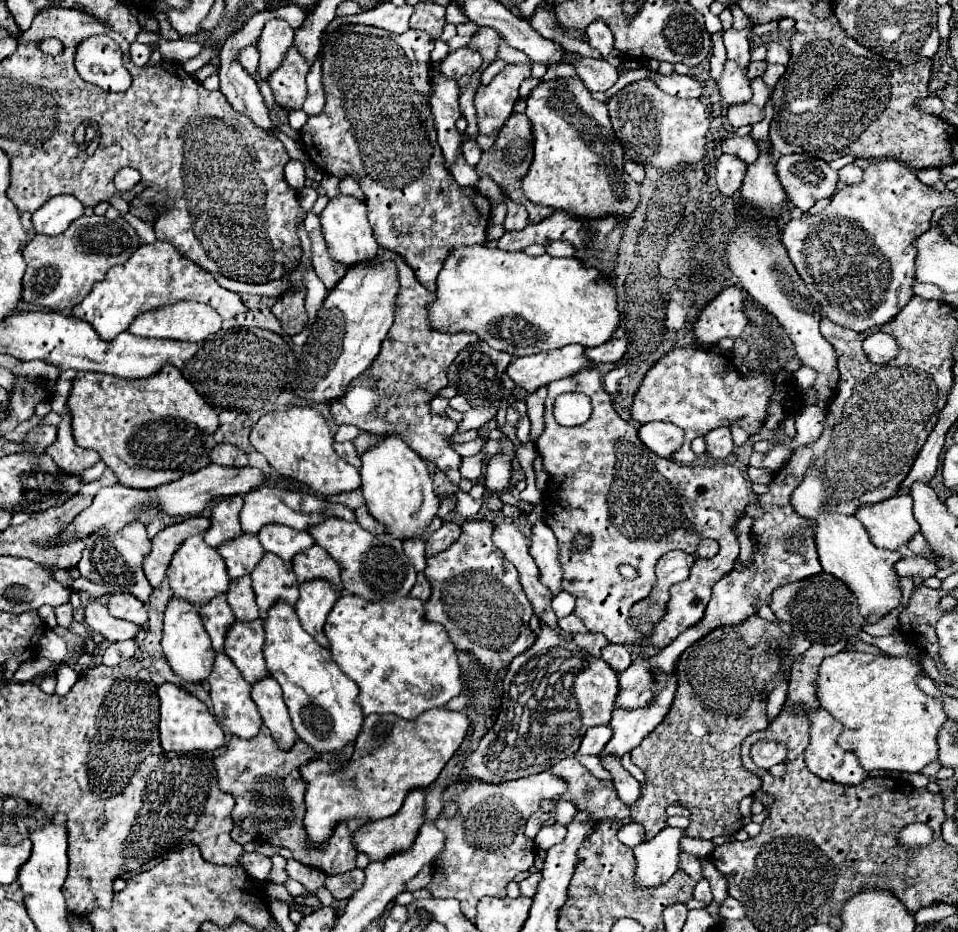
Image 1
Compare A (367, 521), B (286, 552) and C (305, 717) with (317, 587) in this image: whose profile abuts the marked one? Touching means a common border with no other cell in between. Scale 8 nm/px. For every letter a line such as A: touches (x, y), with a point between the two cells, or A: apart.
A: apart
B: apart
C: touches (307, 631)

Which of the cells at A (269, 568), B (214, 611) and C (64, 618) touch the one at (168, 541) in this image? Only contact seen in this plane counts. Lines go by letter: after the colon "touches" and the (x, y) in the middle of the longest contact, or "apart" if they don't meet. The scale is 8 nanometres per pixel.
A: apart
B: apart
C: apart

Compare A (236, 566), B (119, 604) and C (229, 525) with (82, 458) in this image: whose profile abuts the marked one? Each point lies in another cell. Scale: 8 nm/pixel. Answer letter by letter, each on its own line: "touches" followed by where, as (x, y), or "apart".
A: apart
B: apart
C: apart

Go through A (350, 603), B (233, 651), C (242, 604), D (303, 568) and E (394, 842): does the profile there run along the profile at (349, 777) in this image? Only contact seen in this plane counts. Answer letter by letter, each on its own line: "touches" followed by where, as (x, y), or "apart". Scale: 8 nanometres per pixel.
A: touches (401, 716)
B: apart
C: apart
D: apart
E: touches (399, 807)

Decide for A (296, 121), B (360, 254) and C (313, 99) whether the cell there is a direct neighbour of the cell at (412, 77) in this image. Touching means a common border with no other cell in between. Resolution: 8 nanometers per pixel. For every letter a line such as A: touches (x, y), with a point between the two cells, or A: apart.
A: touches (304, 124)
B: touches (371, 225)
C: touches (322, 85)

